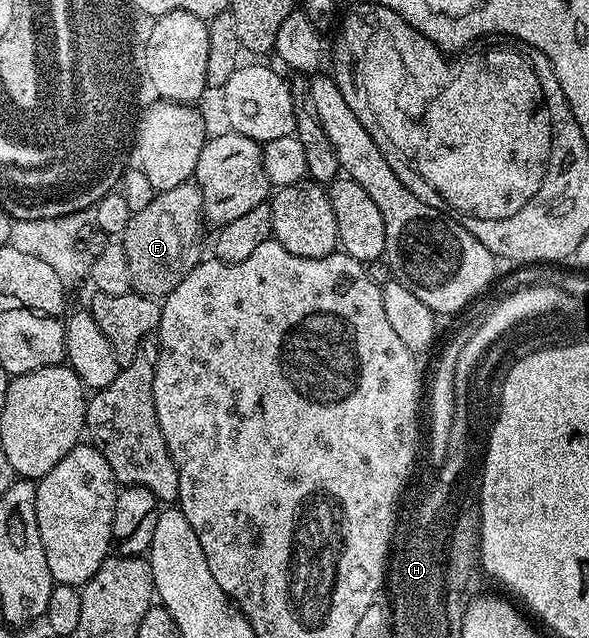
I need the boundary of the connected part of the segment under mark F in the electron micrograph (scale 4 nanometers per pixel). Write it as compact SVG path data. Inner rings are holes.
M183 181L178 187L170 187L170 191L157 193L147 207L133 213L122 235L126 263L130 263L131 292L153 299L168 297L188 272L200 264L200 236L204 229L204 195L192 181Z

